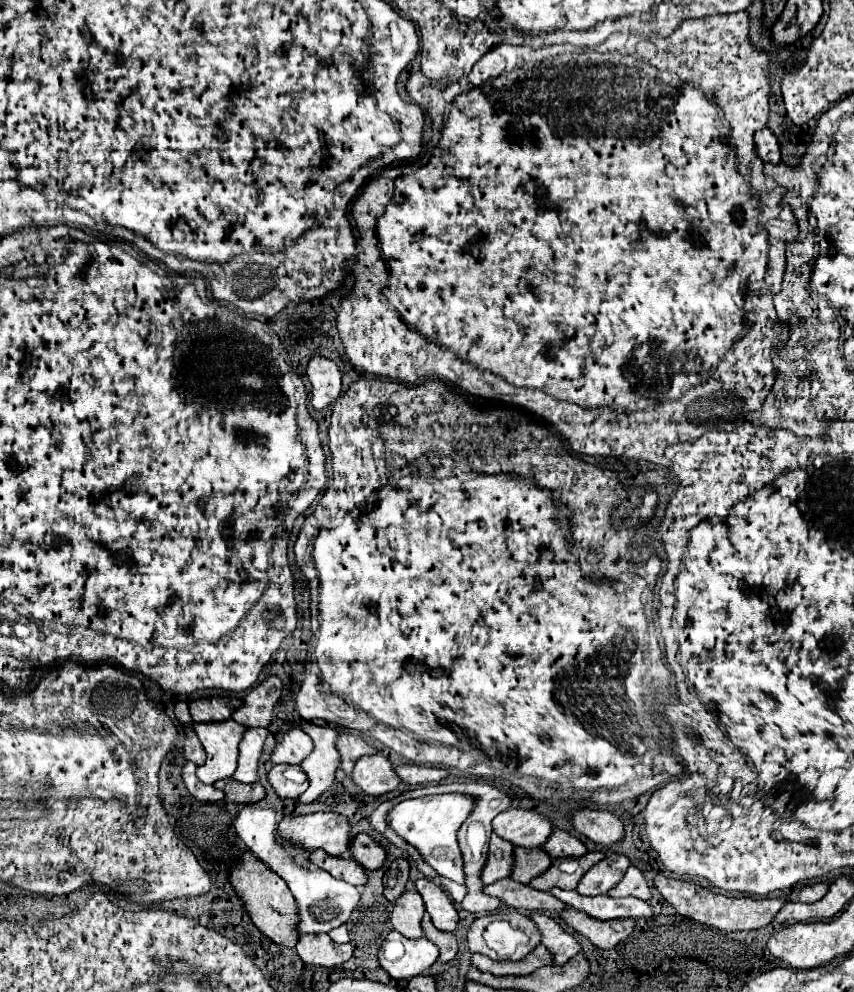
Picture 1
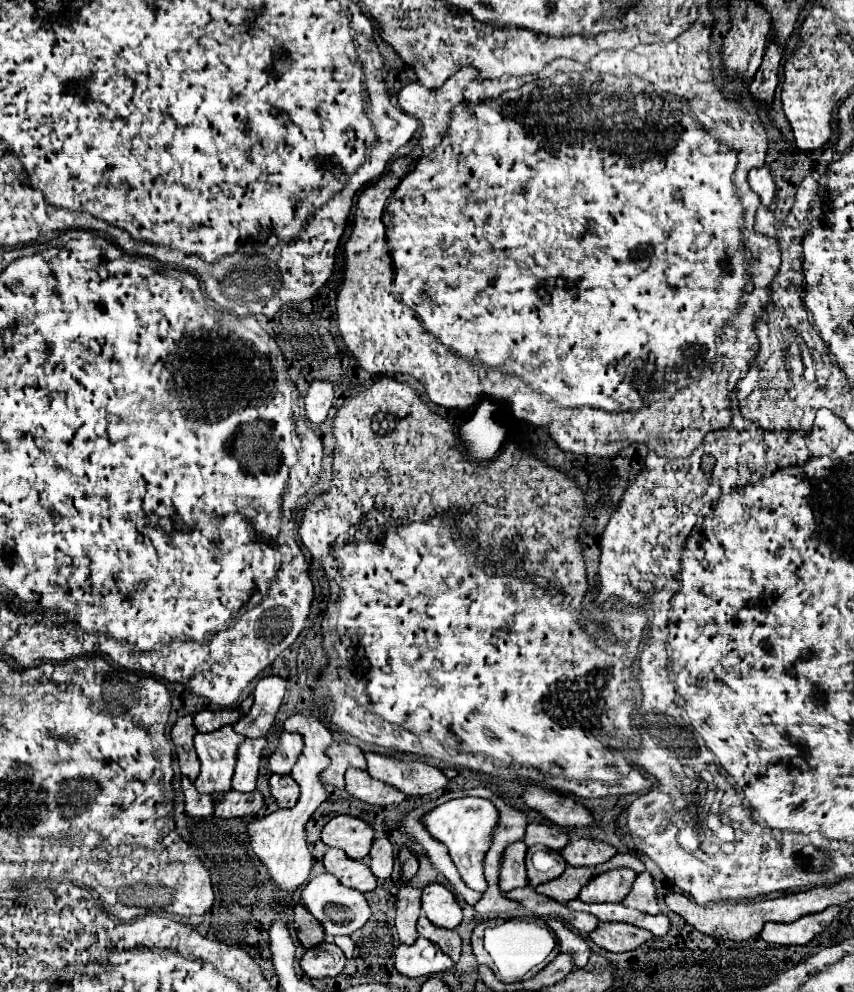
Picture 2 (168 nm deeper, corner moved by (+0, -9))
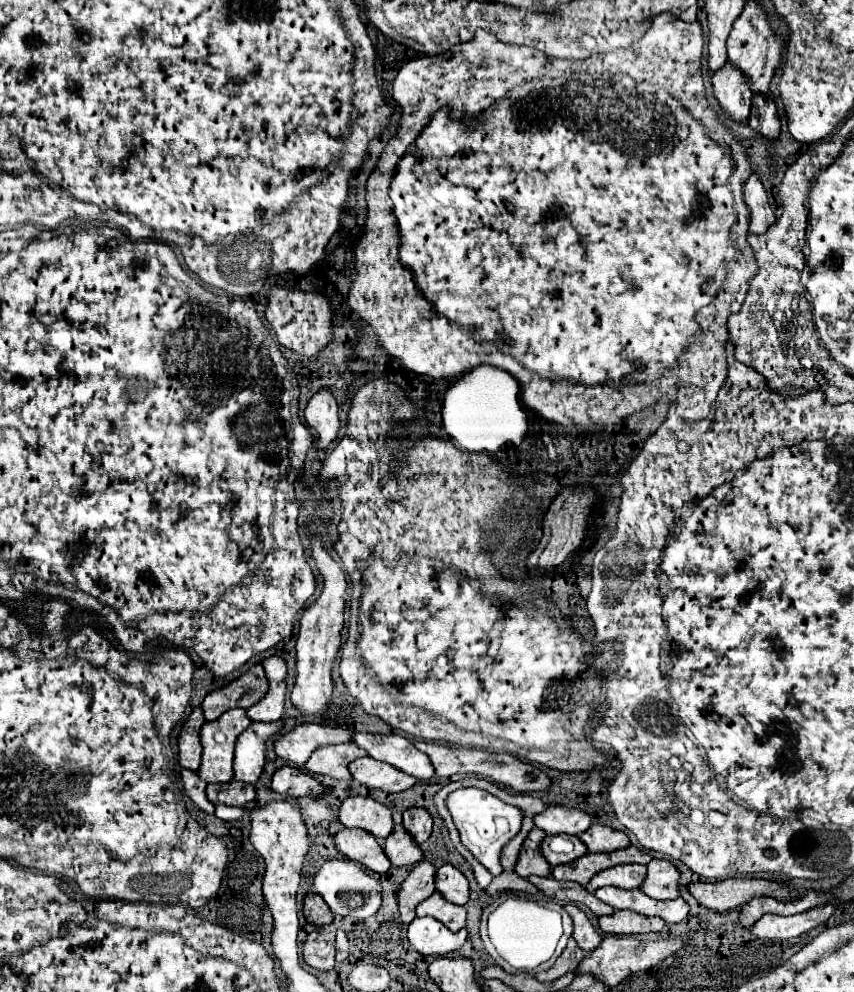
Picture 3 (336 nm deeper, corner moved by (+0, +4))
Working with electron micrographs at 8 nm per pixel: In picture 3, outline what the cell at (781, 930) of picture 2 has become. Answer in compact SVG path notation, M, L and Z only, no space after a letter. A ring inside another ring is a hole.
M826 903L824 907L816 907L814 911L802 911L796 915L762 915L756 925L752 925L752 933L756 937L762 939L790 939L790 937L798 937L814 927L818 927L820 923L828 921L828 917L832 915L834 905Z

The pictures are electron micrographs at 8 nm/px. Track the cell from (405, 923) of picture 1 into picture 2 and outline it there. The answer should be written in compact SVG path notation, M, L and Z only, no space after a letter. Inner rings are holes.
M404 886L398 892L398 900L396 900L396 930L400 936L400 942L404 944L414 944L418 938L416 932L416 920L422 912L422 890L412 888L412 886Z

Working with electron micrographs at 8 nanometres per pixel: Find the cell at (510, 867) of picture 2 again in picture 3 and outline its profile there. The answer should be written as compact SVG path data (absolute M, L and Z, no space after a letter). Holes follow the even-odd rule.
M532 829L528 833L528 837L524 839L524 845L520 849L520 859L516 861L516 873L520 877L528 877L528 875L550 875L550 865L544 863L544 857L540 853L540 841L544 839L544 831L540 829Z

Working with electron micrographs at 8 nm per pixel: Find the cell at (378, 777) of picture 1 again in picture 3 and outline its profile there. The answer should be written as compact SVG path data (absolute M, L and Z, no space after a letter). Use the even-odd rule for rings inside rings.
M372 757L356 759L348 765L348 769L352 773L352 779L356 779L358 783L362 783L370 789L386 791L386 793L400 793L400 791L410 789L416 783L416 779L412 775L402 773L396 767L376 761Z

